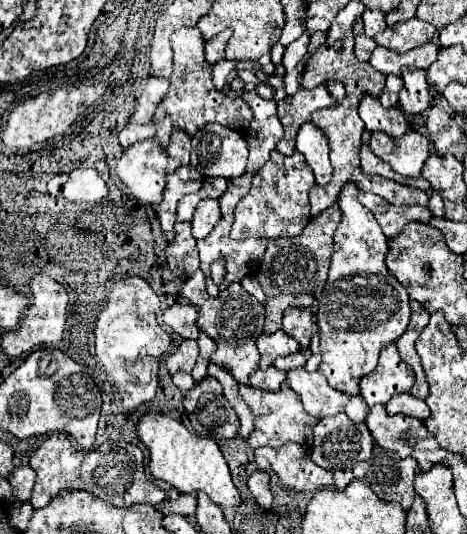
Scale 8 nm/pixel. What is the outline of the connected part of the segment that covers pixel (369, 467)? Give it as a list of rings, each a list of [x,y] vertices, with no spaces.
[[[373,445],[371,459],[357,463],[355,479],[369,481],[375,495],[383,501],[397,501],[407,511],[415,499],[413,481],[417,475],[417,461],[413,457],[401,459],[393,451]]]

